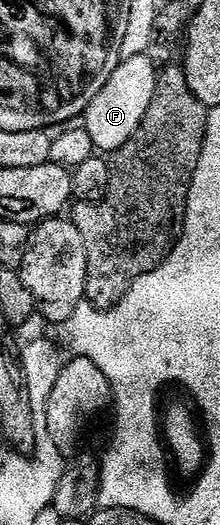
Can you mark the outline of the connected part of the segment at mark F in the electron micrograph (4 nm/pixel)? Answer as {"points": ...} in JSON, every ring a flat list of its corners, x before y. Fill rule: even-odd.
{"points":[[144,54,125,57,120,67,110,76,106,88,94,96,88,109,83,111,82,125,90,132,90,140,94,140,97,151,115,152,120,150,138,132,144,122,146,112,156,95,156,79,158,66,155,66]]}

